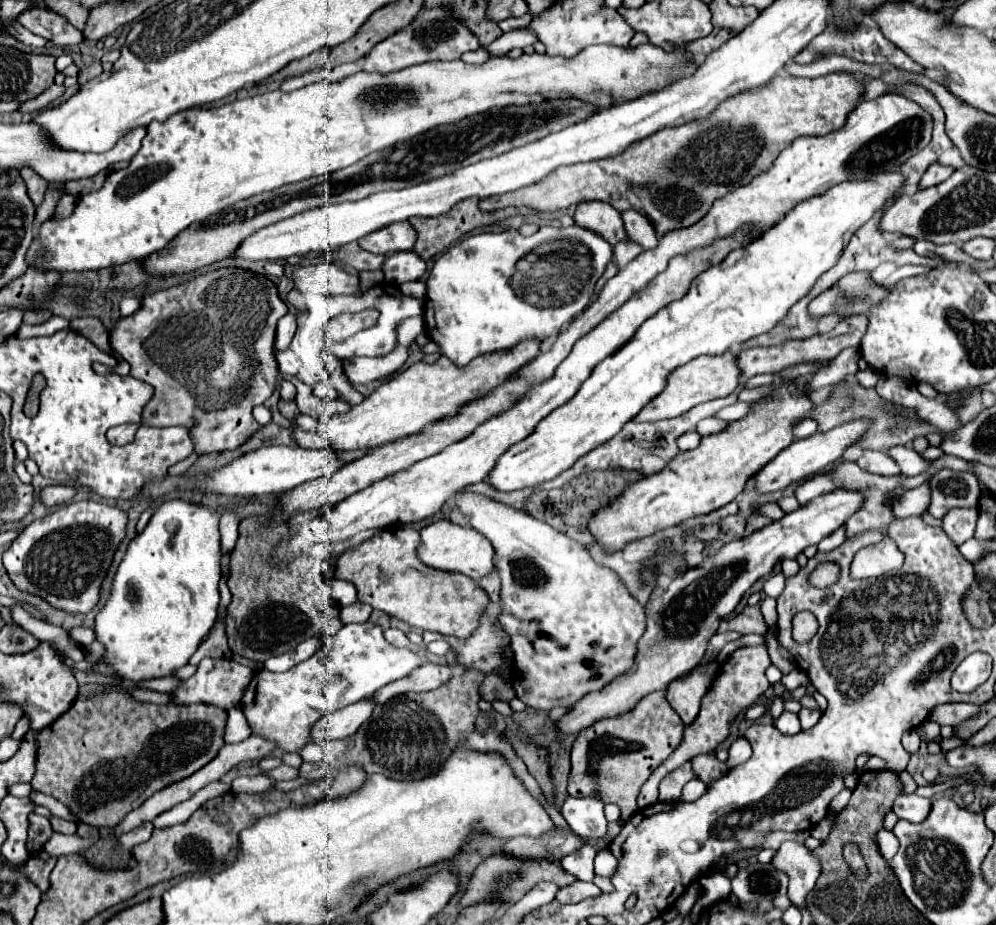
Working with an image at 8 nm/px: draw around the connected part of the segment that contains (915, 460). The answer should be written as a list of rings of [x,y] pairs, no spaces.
[[[892,447],[888,451],[888,455],[898,463],[902,475],[910,477],[910,475],[918,475],[922,473],[933,461],[924,461],[914,449],[910,447]]]

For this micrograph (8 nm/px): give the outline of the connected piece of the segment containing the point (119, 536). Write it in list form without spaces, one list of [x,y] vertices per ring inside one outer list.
[[[76,501],[36,519],[4,553],[4,567],[20,591],[70,613],[88,613],[100,599],[102,581],[126,535],[128,515],[104,503]]]

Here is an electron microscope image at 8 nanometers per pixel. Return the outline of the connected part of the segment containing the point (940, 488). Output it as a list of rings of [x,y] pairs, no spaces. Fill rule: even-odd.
[[[942,469],[928,479],[928,485],[932,501],[926,511],[936,519],[942,519],[954,507],[978,507],[980,487],[972,473]]]

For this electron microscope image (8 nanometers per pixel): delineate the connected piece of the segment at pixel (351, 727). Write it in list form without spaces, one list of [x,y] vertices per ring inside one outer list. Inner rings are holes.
[[[358,701],[348,705],[346,709],[334,711],[324,715],[312,729],[312,741],[326,741],[326,739],[344,739],[358,731],[358,727],[370,717],[374,701]]]

